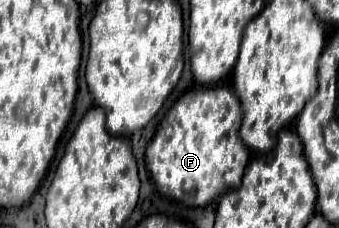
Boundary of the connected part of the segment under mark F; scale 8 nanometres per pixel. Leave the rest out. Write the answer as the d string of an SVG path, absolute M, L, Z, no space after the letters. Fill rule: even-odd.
M221 84L187 90L171 106L145 152L145 162L157 190L187 206L207 206L225 190L239 188L249 162L249 150L239 138L241 124L243 108L229 86Z

